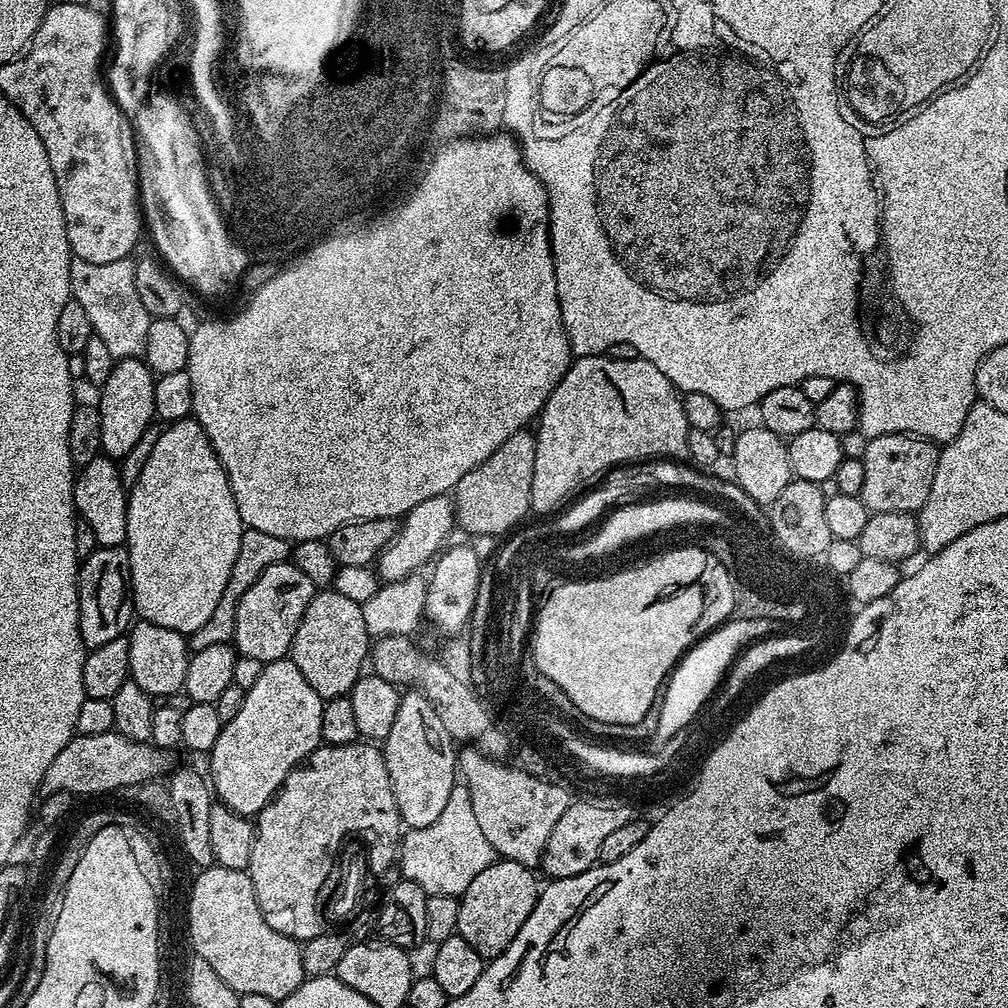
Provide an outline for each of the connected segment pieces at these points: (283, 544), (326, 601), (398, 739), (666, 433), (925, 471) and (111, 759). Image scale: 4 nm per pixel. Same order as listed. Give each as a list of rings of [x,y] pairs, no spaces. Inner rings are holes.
[[[245,527],[242,538],[238,542],[238,558],[234,558],[234,570],[230,570],[230,578],[226,582],[226,590],[222,590],[222,599],[214,614],[210,614],[210,622],[205,622],[199,630],[194,630],[187,637],[188,647],[192,652],[206,650],[206,646],[232,644],[236,635],[236,611],[238,602],[260,575],[270,566],[285,563],[290,556],[290,541],[278,538],[278,534],[262,534],[262,530]]]
[[[320,590],[313,596],[310,606],[306,606],[302,622],[298,622],[290,659],[325,702],[347,697],[365,671],[370,656],[370,635],[360,606],[360,602],[350,601],[336,591]]]
[[[419,690],[401,695],[394,726],[390,726],[390,734],[382,741],[382,751],[401,821],[408,828],[430,826],[441,816],[450,790],[458,782],[458,748],[452,736],[446,734],[442,718],[434,714],[434,706]]]
[[[611,354],[575,357],[572,364],[566,370],[562,382],[558,382],[558,386],[554,386],[554,390],[546,398],[544,408],[540,411],[538,423],[534,428],[536,438],[536,449],[534,450],[534,486],[530,490],[532,512],[538,514],[538,512],[553,511],[552,513],[555,513],[557,510],[563,509],[565,505],[577,499],[585,490],[599,485],[603,481],[606,473],[617,466],[648,461],[653,458],[687,457],[688,447],[686,446],[686,438],[688,437],[688,430],[689,427],[686,422],[684,401],[681,393],[670,382],[670,378],[666,378],[666,374],[662,374],[662,370],[658,370],[658,366],[654,366],[648,360],[639,358],[635,360],[616,360]]]
[[[882,434],[868,441],[862,457],[866,479],[862,482],[859,497],[873,512],[919,513],[920,507],[930,498],[930,486],[934,486],[934,470],[938,466],[940,448],[922,436]]]
[[[115,730],[89,736],[77,734],[69,744],[62,746],[58,758],[54,758],[54,762],[50,762],[46,769],[46,774],[42,774],[40,792],[44,796],[55,792],[70,792],[73,797],[80,798],[116,792],[119,788],[130,790],[135,784],[147,784],[163,777],[173,767],[168,756],[171,755],[165,749],[148,742],[131,740]]]

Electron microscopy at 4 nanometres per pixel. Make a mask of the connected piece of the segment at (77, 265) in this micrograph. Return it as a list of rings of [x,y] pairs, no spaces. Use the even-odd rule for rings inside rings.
[[[73,259],[70,262],[70,286],[72,299],[86,310],[95,336],[110,350],[114,359],[130,360],[144,355],[146,334],[154,317],[142,306],[138,298],[138,286],[134,286],[135,263],[131,259],[118,262],[82,262]]]

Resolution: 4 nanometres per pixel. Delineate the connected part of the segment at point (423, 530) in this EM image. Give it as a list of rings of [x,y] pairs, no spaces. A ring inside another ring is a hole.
[[[451,495],[435,496],[426,498],[426,502],[418,502],[418,506],[410,509],[408,515],[399,521],[396,536],[379,553],[374,564],[379,579],[387,582],[419,573],[424,568],[423,564],[427,565],[449,543],[448,535],[455,524],[456,510]]]

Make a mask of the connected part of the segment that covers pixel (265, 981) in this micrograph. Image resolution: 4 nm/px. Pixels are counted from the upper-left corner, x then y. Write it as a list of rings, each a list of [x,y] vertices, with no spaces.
[[[229,868],[226,872],[208,872],[200,875],[200,884],[195,884],[192,901],[192,936],[196,948],[200,948],[202,958],[206,958],[210,966],[214,966],[214,974],[226,982],[235,992],[241,994],[266,994],[266,998],[282,1001],[306,977],[302,970],[301,945],[283,932],[274,930],[260,907],[256,904],[256,895],[252,880],[243,868]]]

